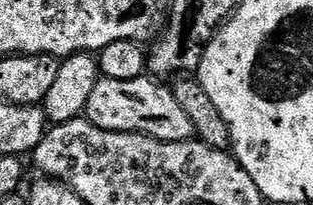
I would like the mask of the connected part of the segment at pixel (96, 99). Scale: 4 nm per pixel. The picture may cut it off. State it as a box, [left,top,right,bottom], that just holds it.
[84,75,194,142]

